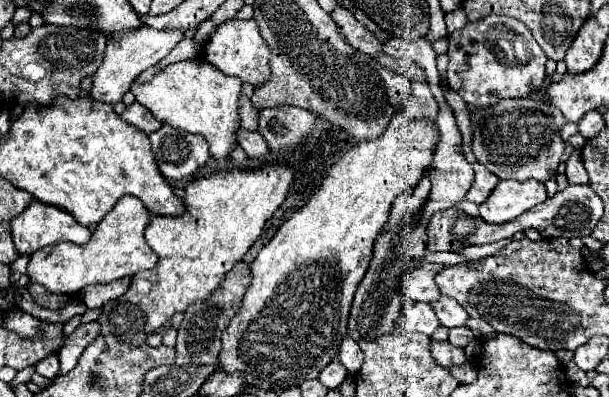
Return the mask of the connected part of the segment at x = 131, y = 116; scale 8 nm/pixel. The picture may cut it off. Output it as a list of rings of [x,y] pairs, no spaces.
[[[132,103],[130,107],[126,107],[126,111],[120,115],[124,121],[132,123],[134,127],[142,129],[144,133],[152,133],[158,131],[158,127],[162,125],[158,119],[154,119],[154,115],[150,115],[150,111],[146,111],[146,107],[142,107],[140,103]]]

